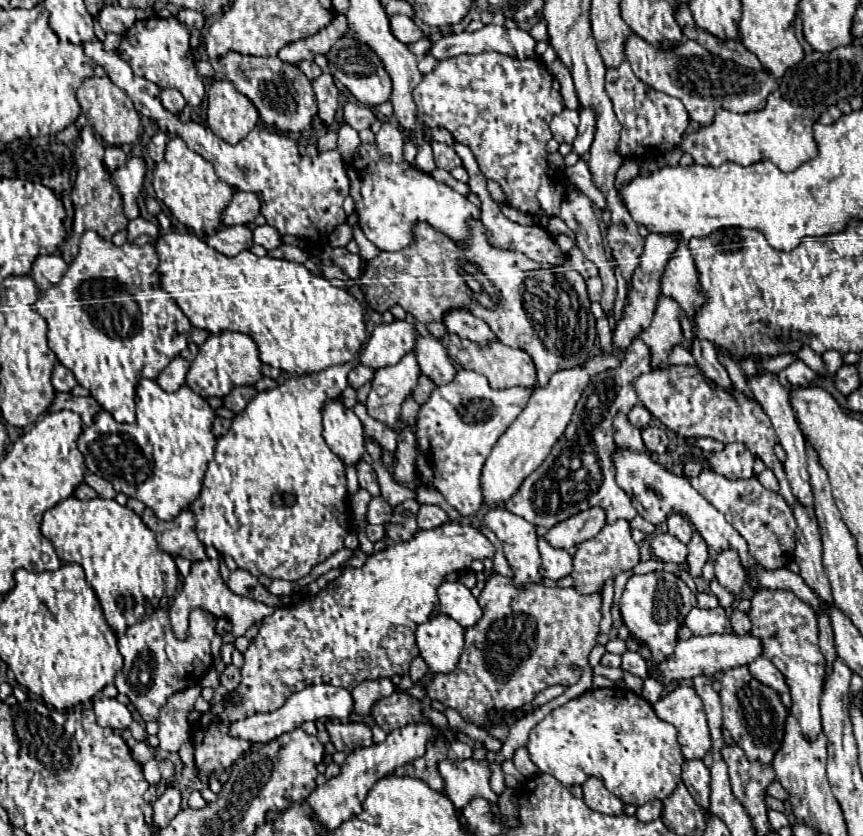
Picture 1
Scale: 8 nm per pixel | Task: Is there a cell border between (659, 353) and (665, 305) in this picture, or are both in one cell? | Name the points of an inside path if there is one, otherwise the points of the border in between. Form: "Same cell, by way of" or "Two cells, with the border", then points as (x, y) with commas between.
Same cell, by way of (660, 329)

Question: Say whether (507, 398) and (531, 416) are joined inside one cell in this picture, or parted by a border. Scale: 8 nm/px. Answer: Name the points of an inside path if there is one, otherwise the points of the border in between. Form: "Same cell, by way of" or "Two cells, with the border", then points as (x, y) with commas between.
Two cells, with the border (481, 478), (483, 466), (491, 450), (505, 433), (505, 430), (523, 412), (527, 402), (530, 402), (531, 396), (534, 394), (534, 388)

